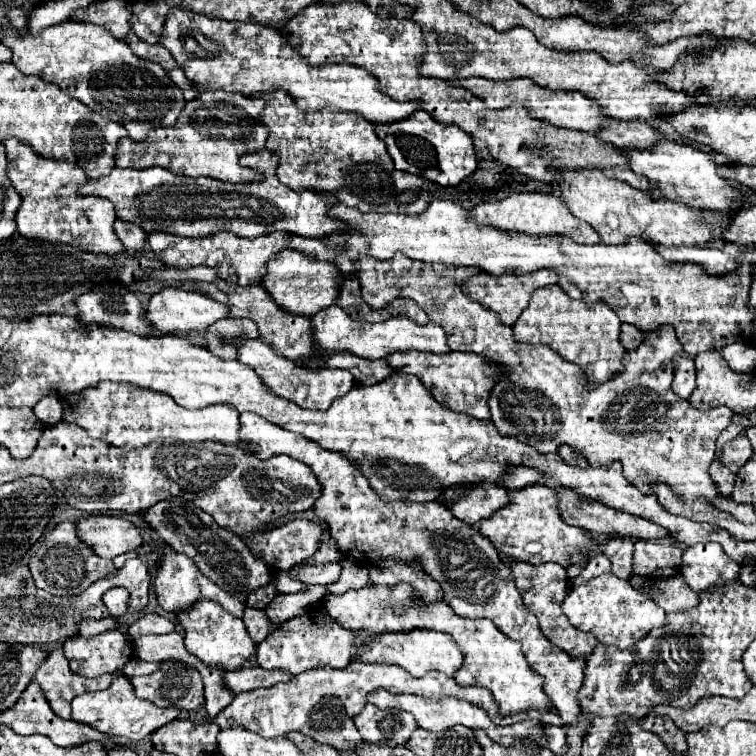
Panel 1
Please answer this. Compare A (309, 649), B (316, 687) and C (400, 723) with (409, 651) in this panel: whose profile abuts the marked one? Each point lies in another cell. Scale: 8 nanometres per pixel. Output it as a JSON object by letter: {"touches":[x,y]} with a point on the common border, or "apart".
{"A":{"touches":[355,651]},"B":{"touches":[404,668]},"C":"apart"}

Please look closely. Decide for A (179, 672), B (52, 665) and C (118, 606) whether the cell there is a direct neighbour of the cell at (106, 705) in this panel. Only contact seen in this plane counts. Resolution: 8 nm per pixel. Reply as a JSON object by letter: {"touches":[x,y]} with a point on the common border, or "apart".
{"A":{"touches":[151,700]},"B":{"touches":[87,692]},"C":"apart"}

